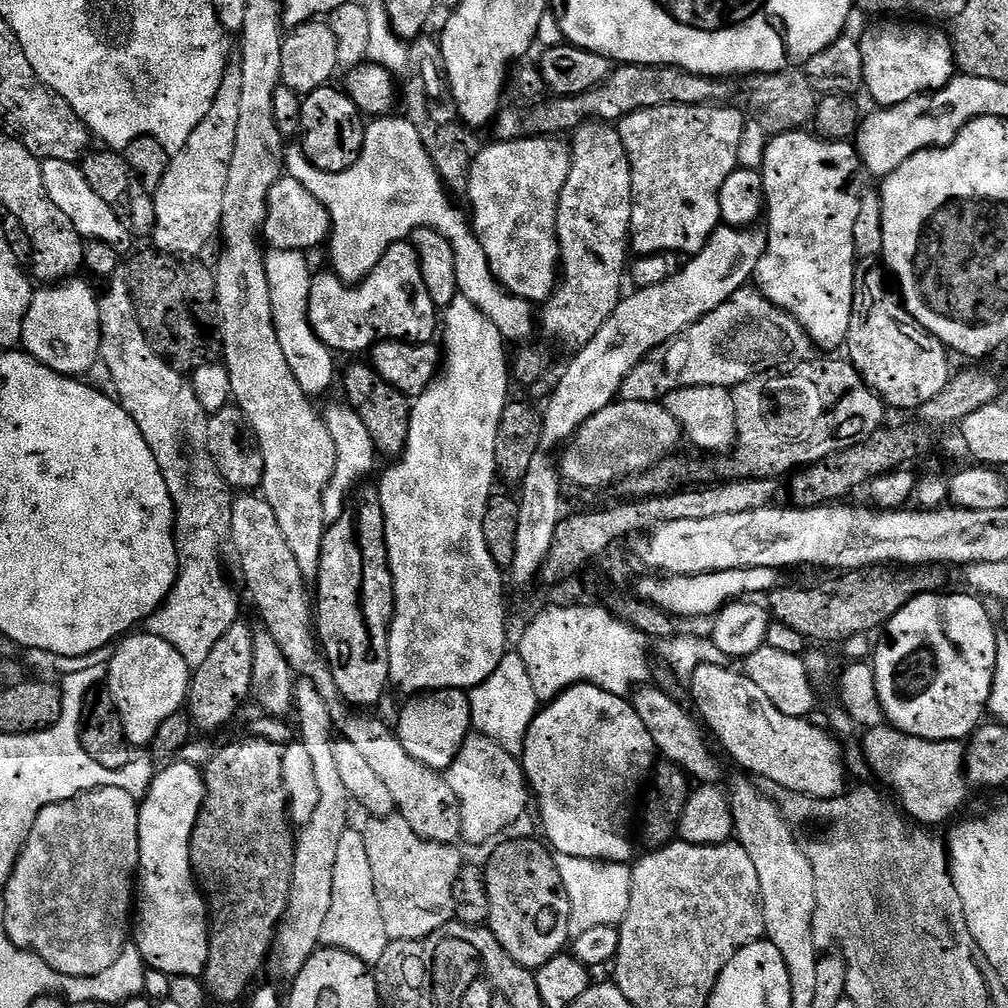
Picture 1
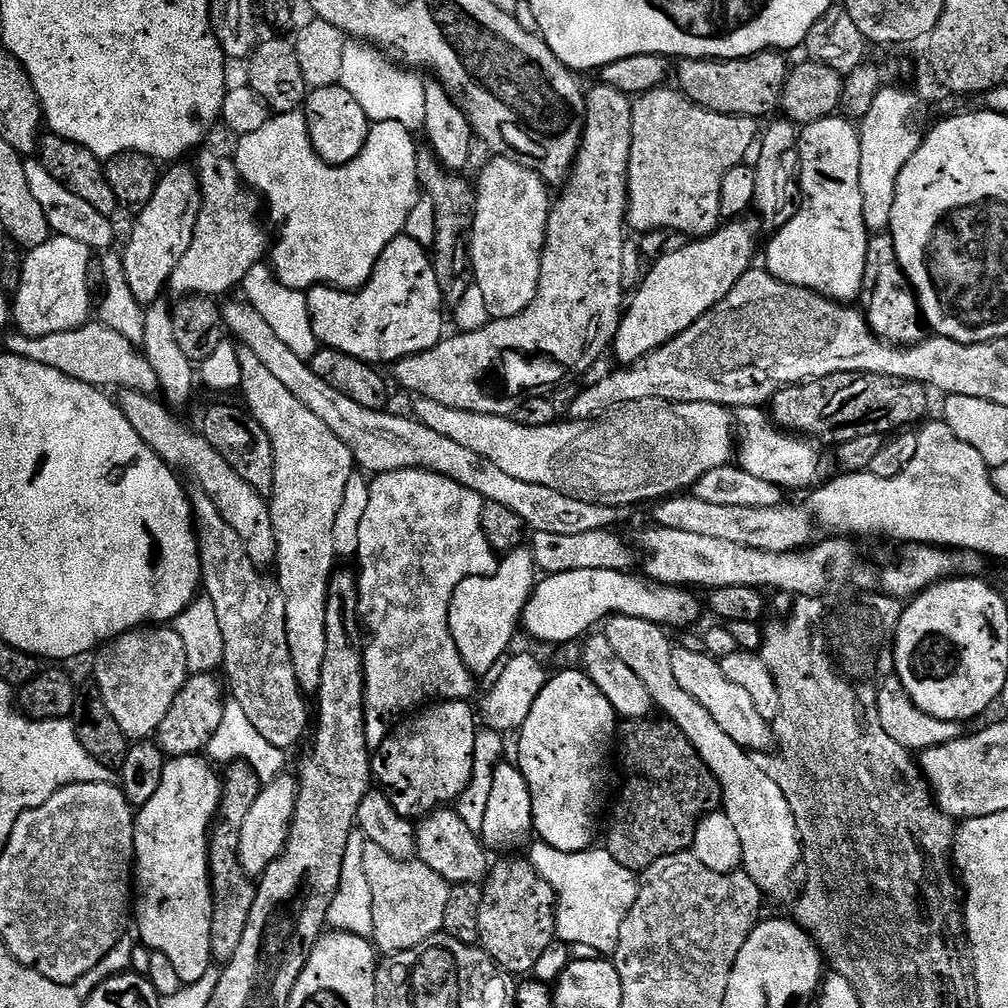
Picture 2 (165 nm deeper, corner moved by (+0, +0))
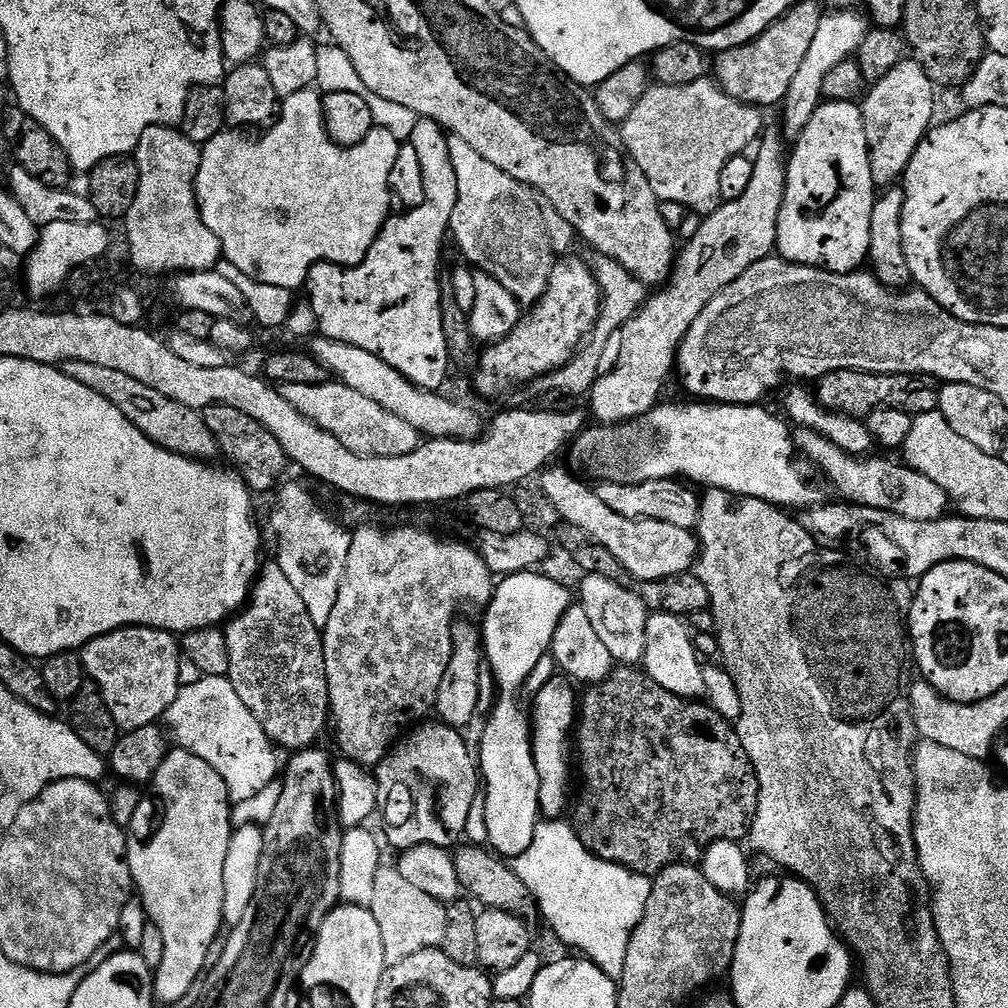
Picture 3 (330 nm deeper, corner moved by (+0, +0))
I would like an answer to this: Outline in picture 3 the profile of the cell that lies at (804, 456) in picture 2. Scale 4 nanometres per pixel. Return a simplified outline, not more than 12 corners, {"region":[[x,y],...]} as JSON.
{"region":[[807,430],[794,443],[849,504],[941,520],[938,482],[903,462],[848,456]]}

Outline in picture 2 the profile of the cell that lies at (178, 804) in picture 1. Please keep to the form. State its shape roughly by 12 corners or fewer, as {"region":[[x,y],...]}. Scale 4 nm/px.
{"region":[[169,759],[135,813],[134,924],[184,985],[214,966],[222,780]]}

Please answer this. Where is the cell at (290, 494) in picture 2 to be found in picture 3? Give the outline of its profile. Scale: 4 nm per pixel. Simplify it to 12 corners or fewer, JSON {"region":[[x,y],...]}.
{"region":[[286,384],[298,414],[359,456],[410,454],[410,422],[345,384]]}

